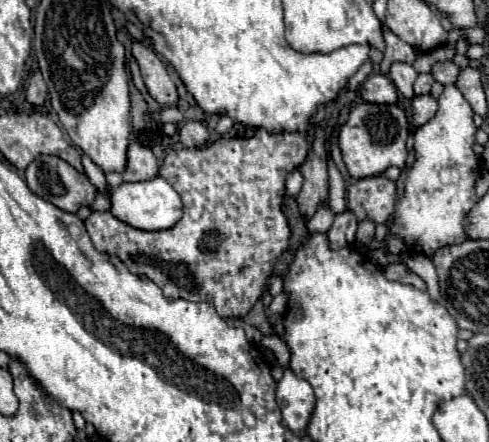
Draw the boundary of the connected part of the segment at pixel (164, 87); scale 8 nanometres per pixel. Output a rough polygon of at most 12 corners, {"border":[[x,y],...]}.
{"border":[[142,43],[132,45],[144,85],[160,105],[178,93],[166,65]]}

